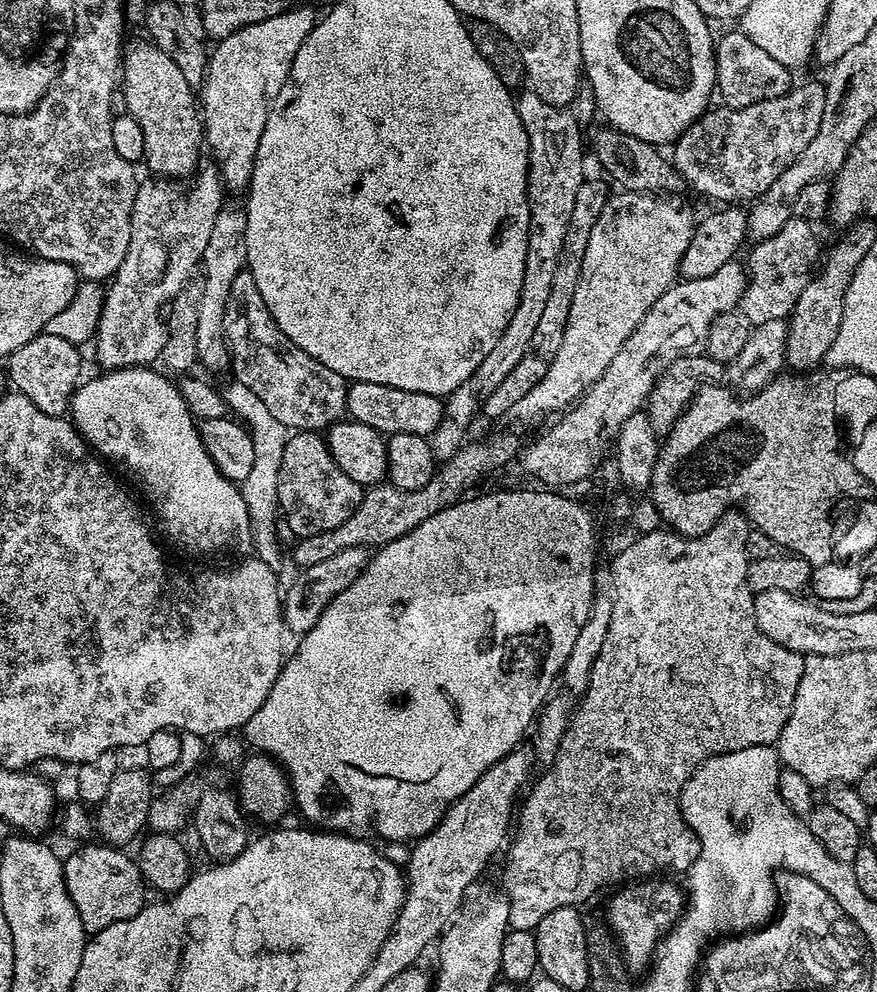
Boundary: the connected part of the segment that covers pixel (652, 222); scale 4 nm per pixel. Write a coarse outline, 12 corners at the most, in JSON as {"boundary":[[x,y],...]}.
{"boundary":[[676,194],[609,195],[558,354],[510,406],[575,404],[677,283],[698,223]]}

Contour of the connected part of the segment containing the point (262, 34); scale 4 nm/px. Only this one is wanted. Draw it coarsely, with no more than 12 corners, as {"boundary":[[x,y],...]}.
{"boundary":[[292,6],[211,49],[198,104],[229,193],[317,19]]}

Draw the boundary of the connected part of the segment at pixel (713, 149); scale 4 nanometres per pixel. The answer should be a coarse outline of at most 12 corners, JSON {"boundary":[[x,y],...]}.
{"boundary":[[825,85],[699,116],[681,181],[755,201],[813,141]]}

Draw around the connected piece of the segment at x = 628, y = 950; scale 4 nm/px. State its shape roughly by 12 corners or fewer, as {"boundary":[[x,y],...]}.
{"boundary":[[671,879],[613,891],[606,924],[627,969],[651,965],[683,913]]}

